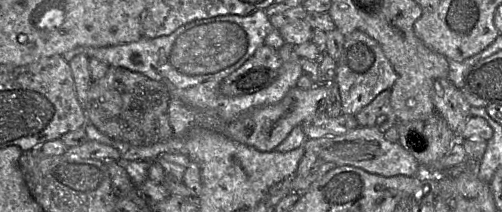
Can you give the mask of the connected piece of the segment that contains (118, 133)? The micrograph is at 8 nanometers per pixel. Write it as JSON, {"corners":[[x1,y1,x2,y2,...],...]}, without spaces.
{"corners":[[111,66,102,78,92,81,90,84,87,100,84,104,86,123,92,124,111,139,126,142,132,146,149,146,173,136,168,116,169,101,168,89,161,82,126,68]]}

